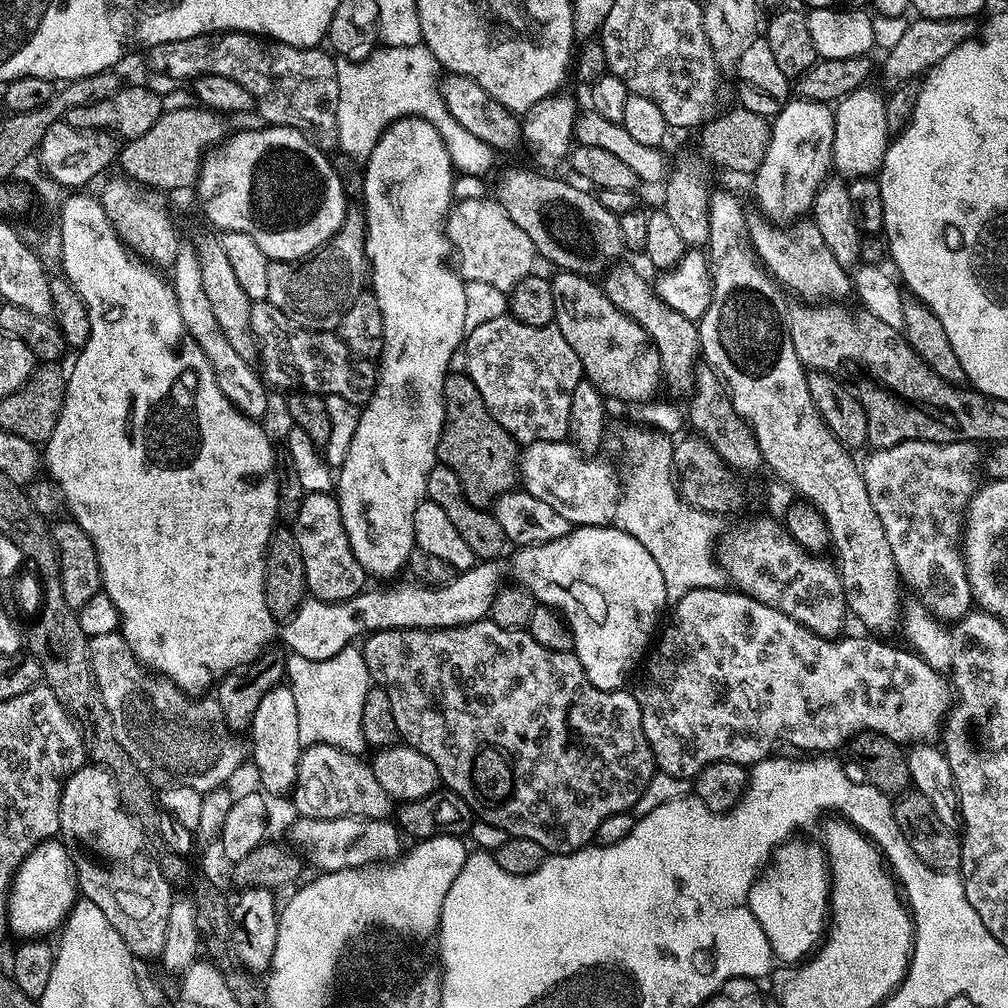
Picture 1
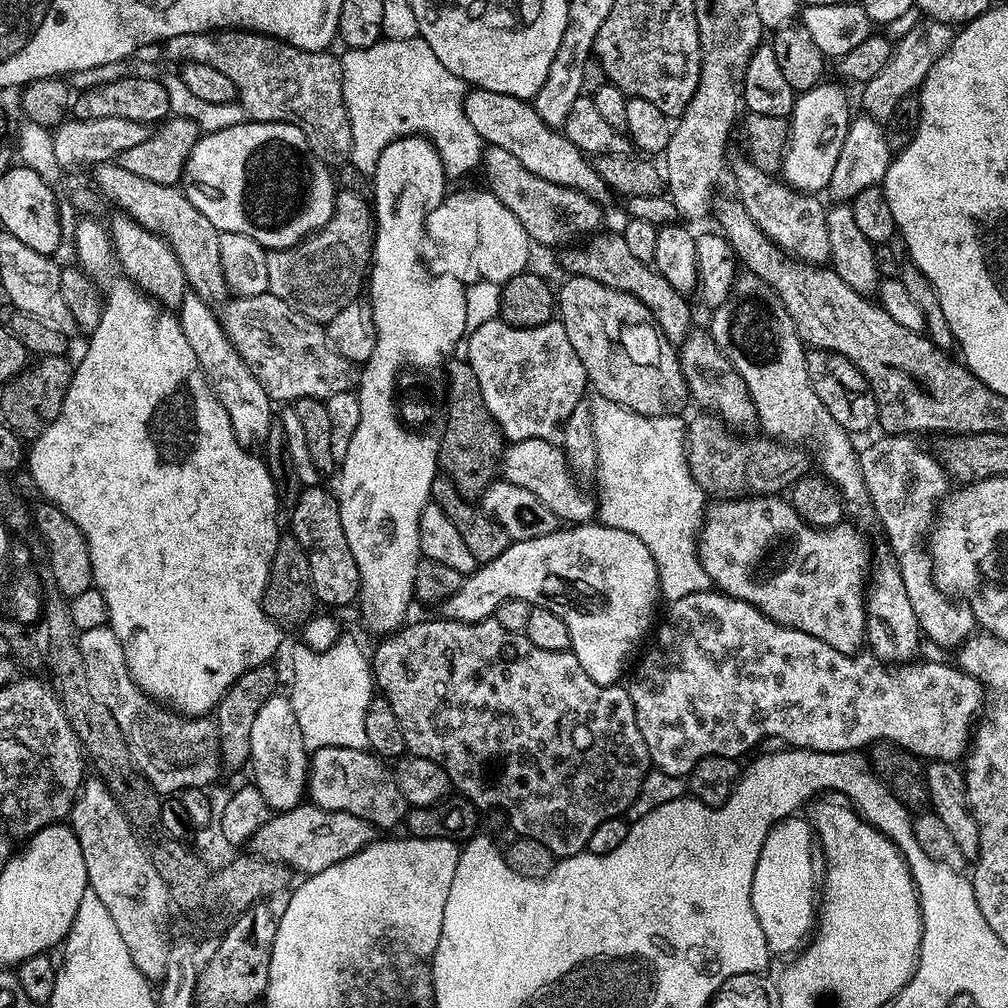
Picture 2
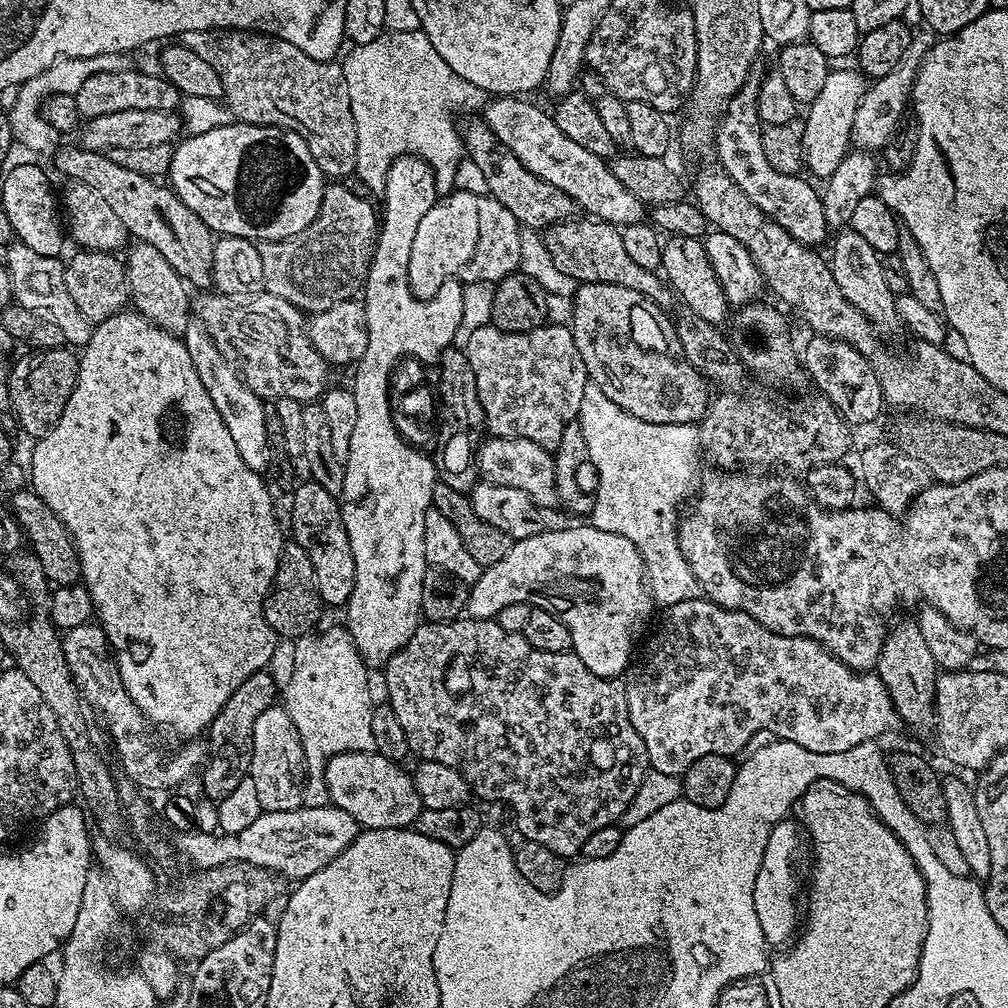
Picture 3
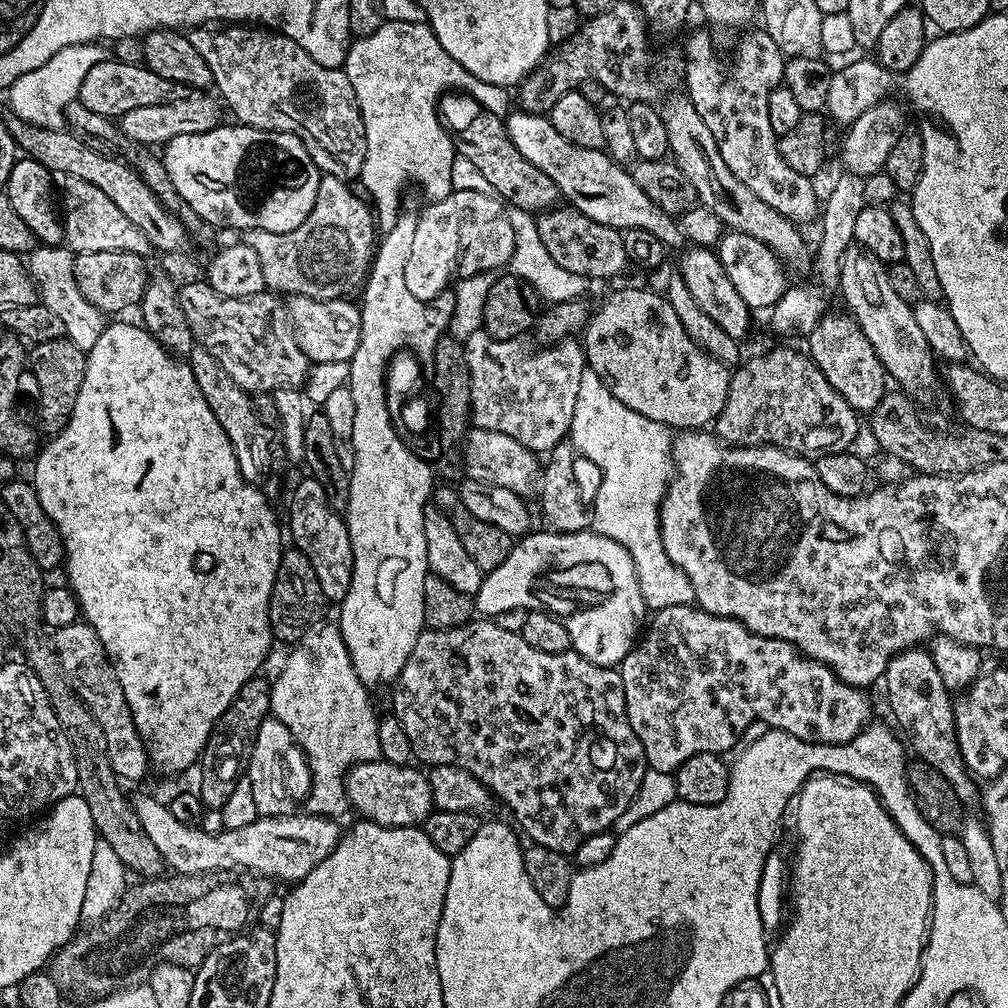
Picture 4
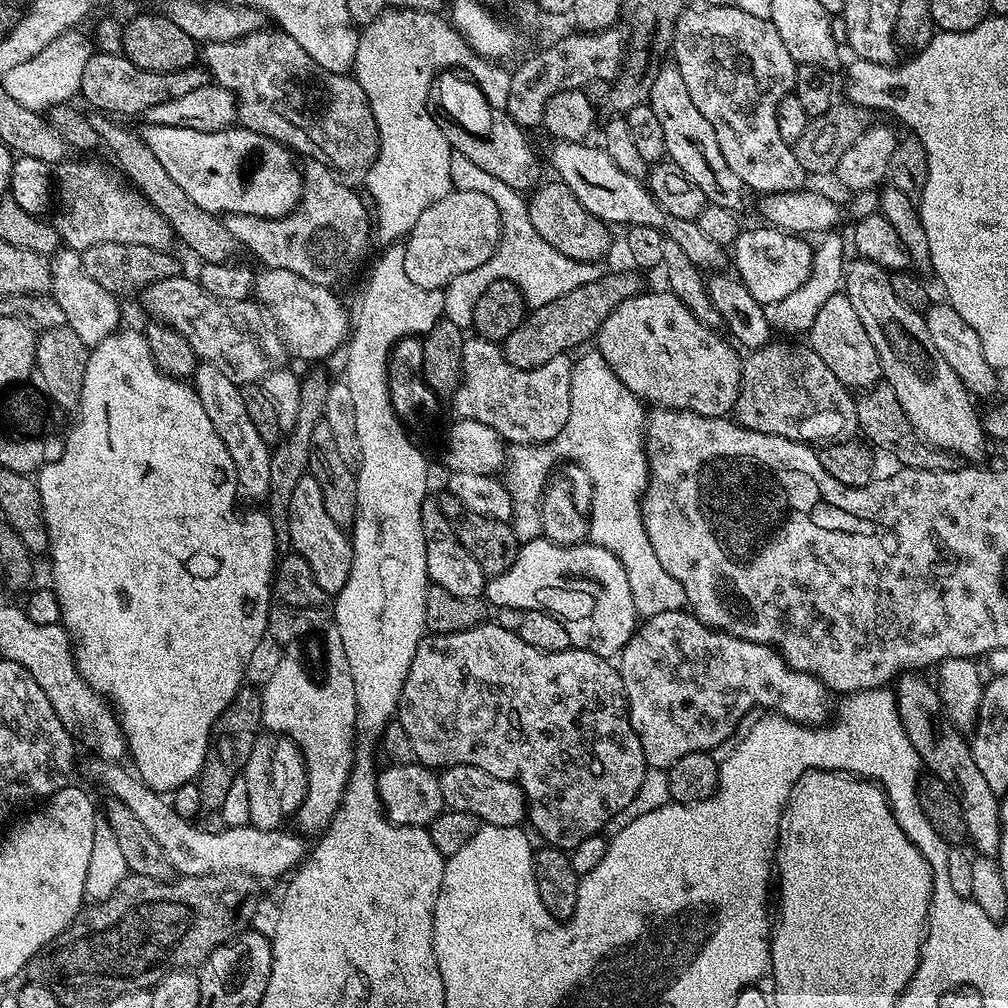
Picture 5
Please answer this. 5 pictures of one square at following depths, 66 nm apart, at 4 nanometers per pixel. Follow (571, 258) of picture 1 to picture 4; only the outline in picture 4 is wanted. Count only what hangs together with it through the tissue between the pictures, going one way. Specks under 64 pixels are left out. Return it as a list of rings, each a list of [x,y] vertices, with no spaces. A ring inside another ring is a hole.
[[[463,94],[441,96],[438,111],[444,131],[452,135],[453,149],[459,155],[470,158],[474,166],[478,166],[486,182],[490,182],[492,192],[501,201],[529,214],[539,214],[557,207],[561,199],[558,186],[554,186],[554,182],[550,182],[550,178],[546,178],[546,174],[542,174],[538,166],[530,166],[530,162],[526,162],[526,158],[518,154],[514,142],[510,142],[507,123],[497,113],[484,112],[482,116],[480,103],[474,97]],[[480,116],[484,118],[484,136],[464,136],[479,122]]]

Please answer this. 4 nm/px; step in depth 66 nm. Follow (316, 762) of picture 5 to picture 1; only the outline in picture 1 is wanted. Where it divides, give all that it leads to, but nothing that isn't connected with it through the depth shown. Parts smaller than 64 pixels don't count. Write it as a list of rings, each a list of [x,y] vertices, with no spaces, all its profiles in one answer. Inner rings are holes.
[[[349,646],[334,654],[334,658],[311,660],[289,655],[286,663],[286,684],[298,706],[298,738],[301,745],[325,744],[357,754],[365,751],[362,734],[362,702],[370,687],[363,651]]]

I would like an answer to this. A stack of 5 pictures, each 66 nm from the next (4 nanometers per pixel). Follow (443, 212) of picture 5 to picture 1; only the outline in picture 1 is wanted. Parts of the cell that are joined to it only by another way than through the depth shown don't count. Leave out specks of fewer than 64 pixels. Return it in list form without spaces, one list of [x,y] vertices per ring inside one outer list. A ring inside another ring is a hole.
[[[495,198],[453,203],[446,217],[446,240],[451,251],[452,248],[456,251],[455,267],[465,281],[473,280],[480,284],[476,286],[488,290],[497,288],[501,294],[511,292],[513,286],[522,282],[522,278],[533,275],[532,263],[538,260],[530,238],[526,238],[526,233],[510,222],[510,214],[502,210],[500,201]]]

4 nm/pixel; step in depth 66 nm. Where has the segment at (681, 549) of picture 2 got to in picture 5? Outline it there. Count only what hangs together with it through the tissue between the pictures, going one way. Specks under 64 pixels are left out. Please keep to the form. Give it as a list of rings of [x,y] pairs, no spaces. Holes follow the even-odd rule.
[[[591,351],[572,365],[570,418],[566,426],[548,443],[513,447],[507,457],[502,483],[512,502],[511,526],[521,542],[535,540],[541,535],[540,504],[546,487],[544,475],[551,470],[555,460],[573,460],[571,463],[584,470],[592,480],[589,541],[610,550],[622,562],[637,617],[679,611],[687,603],[685,591],[681,583],[662,568],[641,518],[640,500],[649,482],[641,401],[626,390],[599,351]]]

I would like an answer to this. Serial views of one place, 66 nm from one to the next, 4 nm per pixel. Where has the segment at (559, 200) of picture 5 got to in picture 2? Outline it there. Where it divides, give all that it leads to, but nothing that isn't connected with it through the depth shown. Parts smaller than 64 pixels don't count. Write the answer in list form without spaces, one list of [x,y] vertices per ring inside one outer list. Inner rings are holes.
[[[593,235],[591,239],[584,242],[589,242],[589,244],[581,243],[579,246],[565,247],[559,253],[561,254],[560,264],[565,268],[565,273],[594,278],[594,282],[602,282],[602,286],[610,286],[619,292],[627,292],[644,305],[650,316],[652,312],[651,319],[659,328],[660,333],[667,338],[668,343],[679,346],[693,327],[692,312],[688,309],[687,302],[684,301],[687,299],[681,292],[674,290],[674,286],[670,286],[670,282],[666,282],[666,278],[662,278],[649,265],[638,262],[638,258],[634,258],[634,253],[626,247],[623,235],[604,235]]]

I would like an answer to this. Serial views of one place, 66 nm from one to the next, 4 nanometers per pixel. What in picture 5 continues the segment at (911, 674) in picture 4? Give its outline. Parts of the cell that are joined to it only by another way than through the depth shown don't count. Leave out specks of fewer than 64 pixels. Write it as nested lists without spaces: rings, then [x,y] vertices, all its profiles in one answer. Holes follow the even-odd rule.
[[[919,671],[903,673],[895,681],[894,691],[896,693],[896,709],[900,715],[902,726],[920,755],[920,763],[925,769],[928,768],[937,780],[946,780],[954,789],[956,797],[960,799],[962,806],[962,818],[966,818],[966,830],[968,840],[976,843],[976,848],[981,857],[995,857],[1000,850],[1000,801],[1001,797],[996,795],[986,782],[985,775],[978,770],[974,762],[969,741],[952,727],[951,724],[941,723],[932,716],[939,717],[940,696],[936,692],[935,683],[928,680]]]

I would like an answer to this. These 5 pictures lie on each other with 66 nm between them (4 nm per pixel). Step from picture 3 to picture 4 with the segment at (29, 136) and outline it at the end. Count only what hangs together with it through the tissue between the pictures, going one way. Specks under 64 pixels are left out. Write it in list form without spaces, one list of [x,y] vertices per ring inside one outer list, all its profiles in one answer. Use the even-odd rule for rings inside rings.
[[[97,42],[94,44],[75,44],[63,47],[44,63],[27,74],[22,74],[7,89],[6,96],[10,102],[12,114],[23,122],[39,128],[61,131],[65,127],[64,110],[70,102],[79,99],[82,81],[87,71],[99,62],[110,61],[114,58],[111,47]]]

